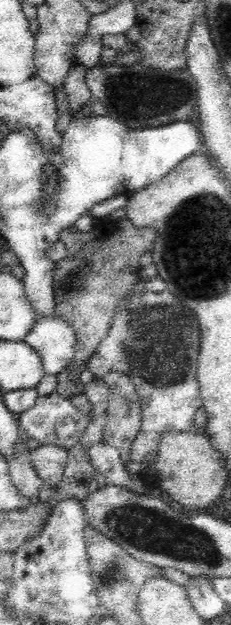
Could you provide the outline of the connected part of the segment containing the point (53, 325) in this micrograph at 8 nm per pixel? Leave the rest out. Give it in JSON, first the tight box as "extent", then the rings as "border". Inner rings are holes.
{"extent":[24,314,75,376],"border":[[[56,314],[36,320],[24,342],[41,357],[45,374],[57,376],[75,357],[74,331]]]}

